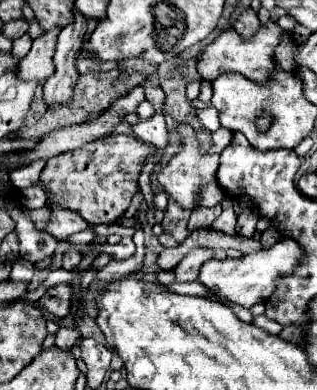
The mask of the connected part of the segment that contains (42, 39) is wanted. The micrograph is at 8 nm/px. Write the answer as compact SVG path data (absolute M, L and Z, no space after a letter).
M54 27L50 31L44 31L40 37L34 39L30 53L20 61L18 75L24 81L38 79L44 81L54 75L54 49L56 49L56 37L60 33L60 27Z

